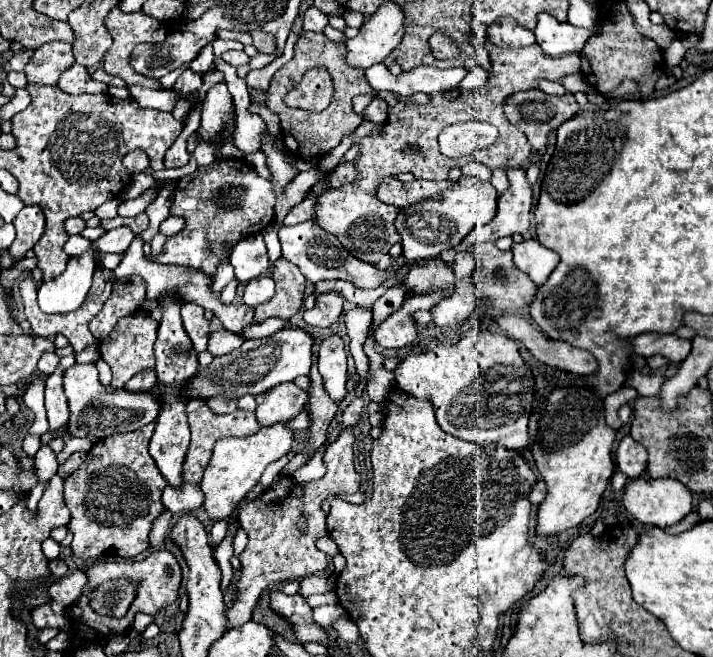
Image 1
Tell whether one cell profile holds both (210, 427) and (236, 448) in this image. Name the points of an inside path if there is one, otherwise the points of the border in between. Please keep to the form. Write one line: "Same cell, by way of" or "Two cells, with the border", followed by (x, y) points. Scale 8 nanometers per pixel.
Two cells, with the border (200, 487), (204, 470), (213, 456), (213, 447), (219, 439), (228, 436), (236, 438), (248, 437), (258, 433), (262, 427)

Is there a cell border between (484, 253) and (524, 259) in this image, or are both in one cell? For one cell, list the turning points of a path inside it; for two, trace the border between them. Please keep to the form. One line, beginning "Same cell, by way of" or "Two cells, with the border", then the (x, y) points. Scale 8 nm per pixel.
Two cells, with the border (511, 250), (515, 265), (523, 273), (526, 273), (538, 288)

